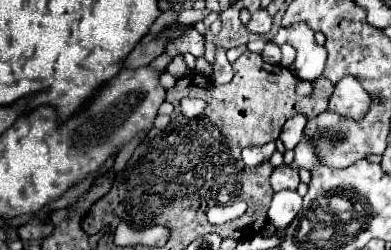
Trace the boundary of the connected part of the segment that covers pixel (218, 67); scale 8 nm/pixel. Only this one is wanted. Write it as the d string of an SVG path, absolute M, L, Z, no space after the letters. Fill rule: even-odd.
M222 46L216 48L216 60L214 60L214 74L212 74L212 82L214 84L226 84L232 80L232 68L230 62L226 58L226 50Z

